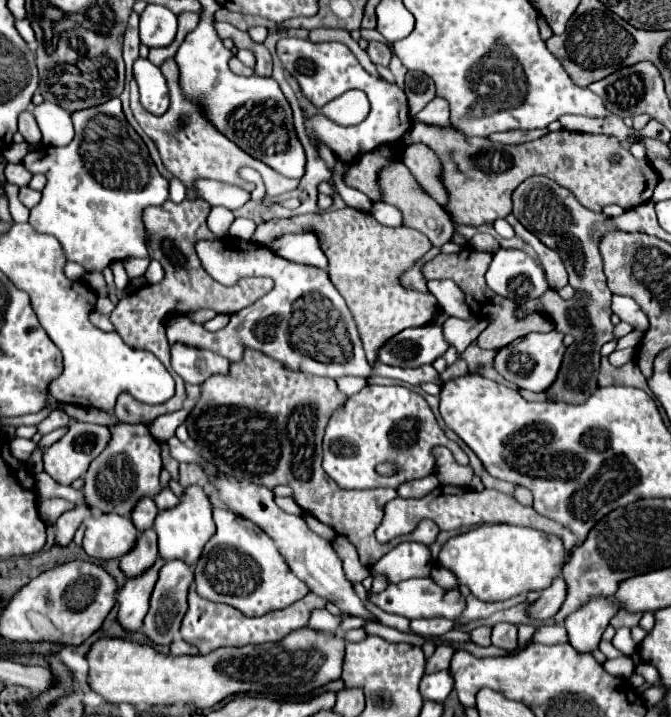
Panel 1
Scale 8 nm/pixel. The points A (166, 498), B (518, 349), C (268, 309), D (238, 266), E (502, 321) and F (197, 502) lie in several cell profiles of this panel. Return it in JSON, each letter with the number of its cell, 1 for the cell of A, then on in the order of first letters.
{"A":1,"B":2,"C":3,"D":3,"E":4,"F":5}

